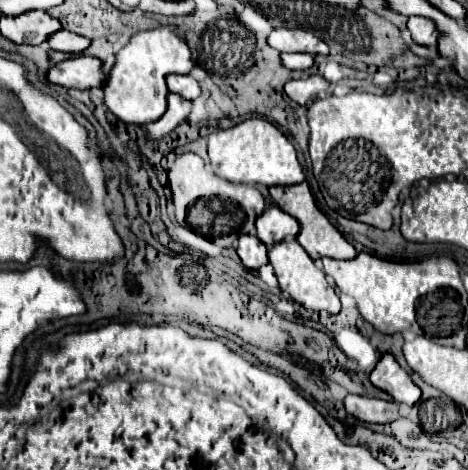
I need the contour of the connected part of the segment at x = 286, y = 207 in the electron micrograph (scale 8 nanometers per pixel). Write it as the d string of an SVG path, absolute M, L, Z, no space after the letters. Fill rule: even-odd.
M300 182L300 184L292 184L292 186L272 186L270 188L270 196L274 198L274 202L278 204L278 208L282 208L284 212L292 214L298 222L300 222L300 234L296 236L298 244L310 254L310 258L320 260L324 256L328 258L338 258L338 260L350 260L356 254L356 248L342 236L340 230L336 230L330 220L318 210L314 196L310 192L308 182Z

